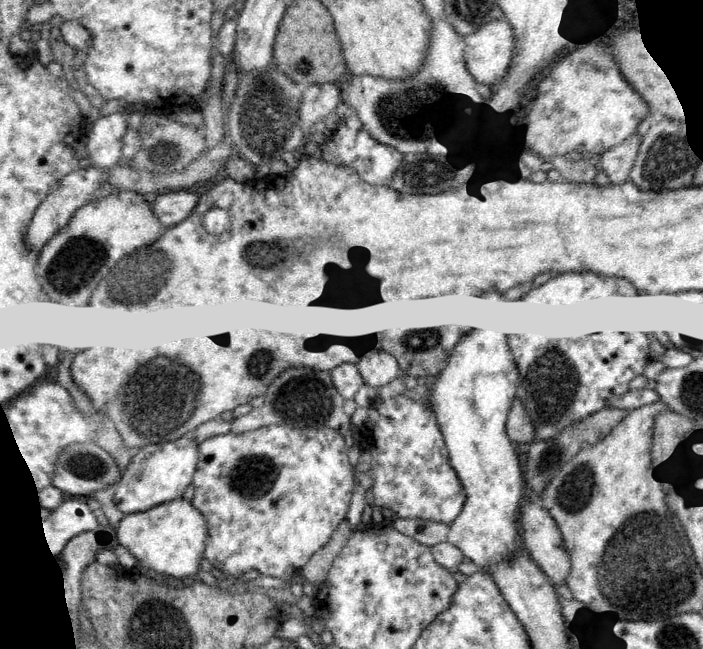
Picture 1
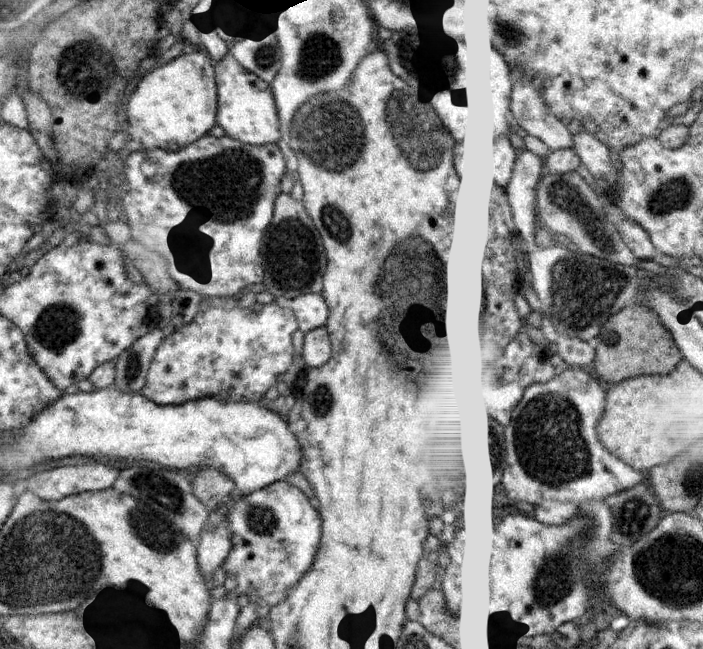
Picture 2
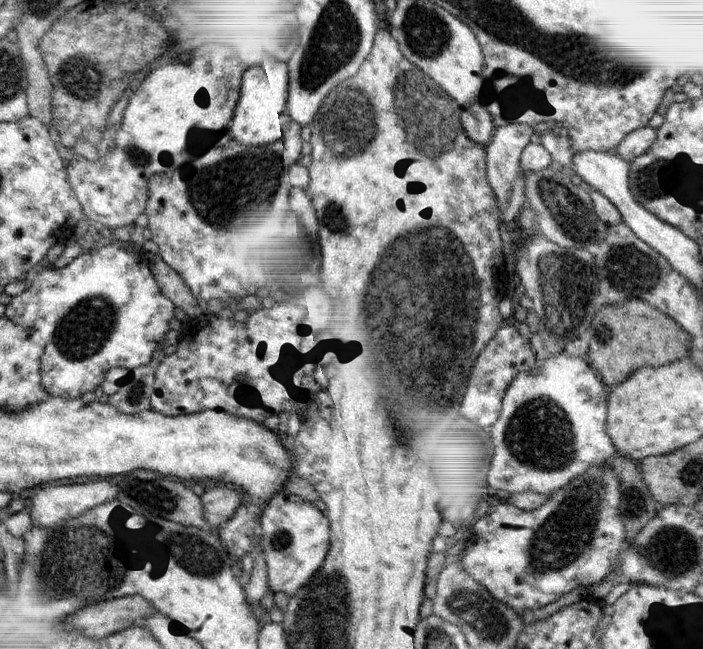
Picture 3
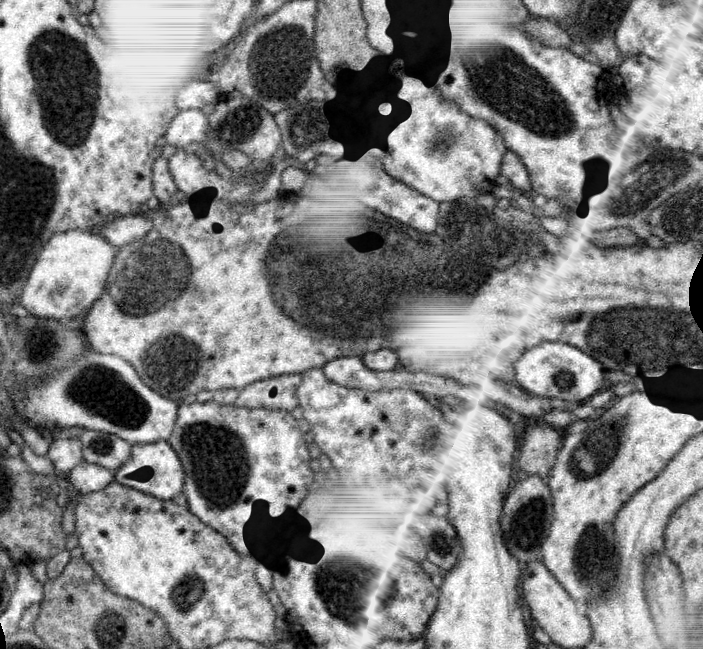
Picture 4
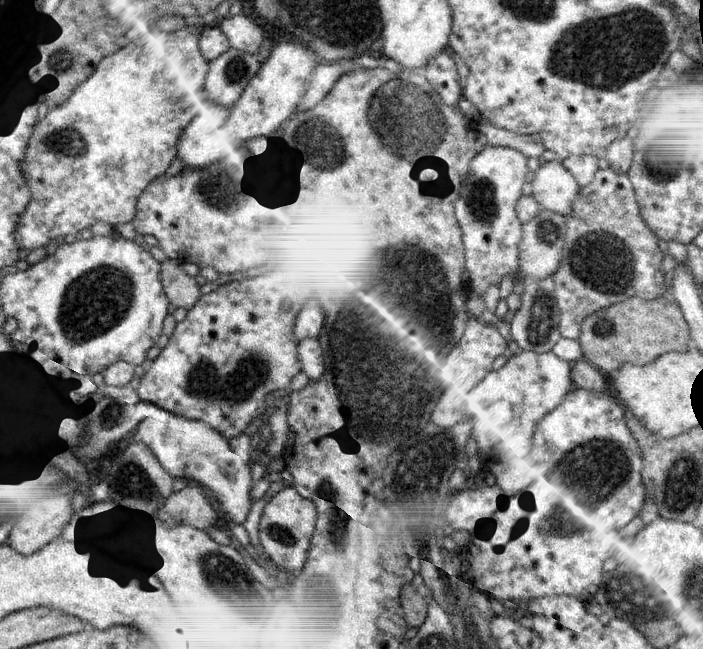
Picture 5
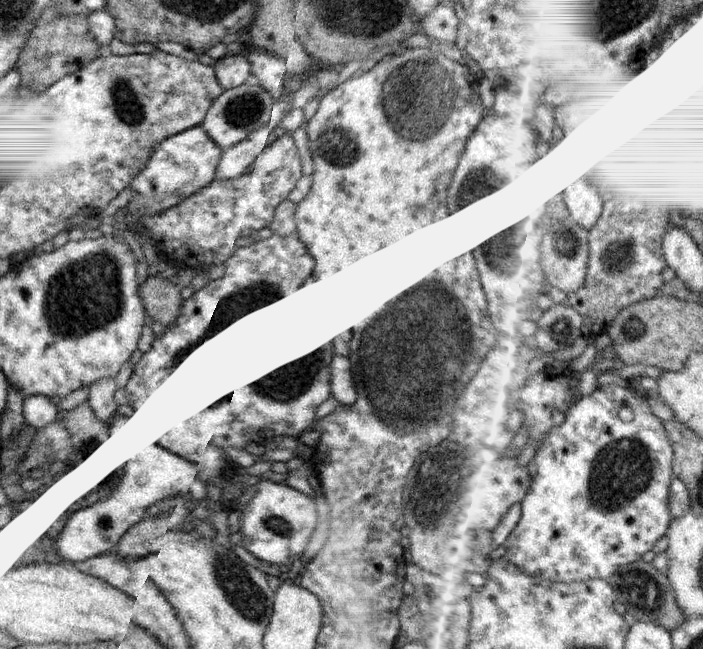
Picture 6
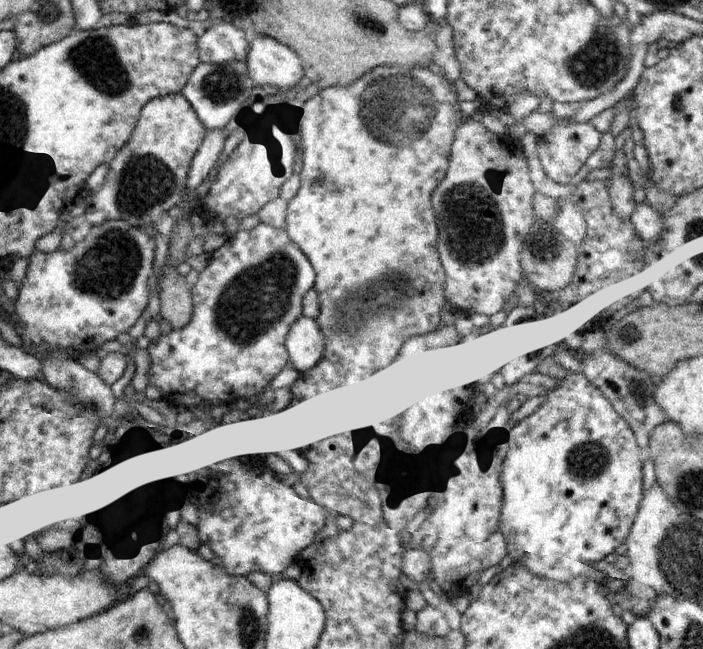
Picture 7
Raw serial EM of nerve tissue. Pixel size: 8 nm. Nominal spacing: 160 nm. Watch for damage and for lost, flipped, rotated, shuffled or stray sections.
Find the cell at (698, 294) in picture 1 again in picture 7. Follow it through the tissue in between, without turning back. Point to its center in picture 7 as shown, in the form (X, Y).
(295, 617)

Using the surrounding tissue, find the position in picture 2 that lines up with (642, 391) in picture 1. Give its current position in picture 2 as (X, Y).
(213, 600)

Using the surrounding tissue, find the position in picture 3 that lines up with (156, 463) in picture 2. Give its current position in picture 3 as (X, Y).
(171, 473)

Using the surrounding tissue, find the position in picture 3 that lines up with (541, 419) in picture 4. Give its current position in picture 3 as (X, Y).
(240, 514)

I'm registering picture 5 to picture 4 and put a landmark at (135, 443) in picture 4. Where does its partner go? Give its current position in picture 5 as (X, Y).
(242, 94)

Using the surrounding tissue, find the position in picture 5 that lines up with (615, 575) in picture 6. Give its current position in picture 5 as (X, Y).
(591, 577)

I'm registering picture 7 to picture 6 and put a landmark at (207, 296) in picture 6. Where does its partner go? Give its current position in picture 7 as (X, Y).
(214, 278)

